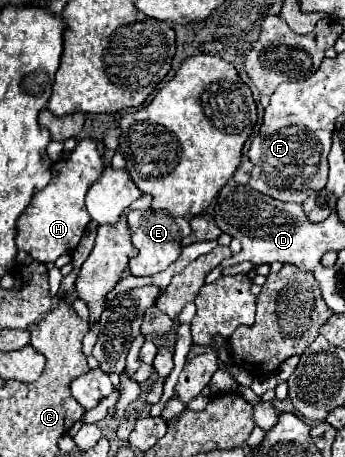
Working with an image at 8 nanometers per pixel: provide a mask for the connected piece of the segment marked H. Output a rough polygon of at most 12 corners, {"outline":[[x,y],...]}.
{"outline":[[93,140],[51,168],[17,222],[17,248],[49,264],[91,222],[85,194],[103,172]]}

